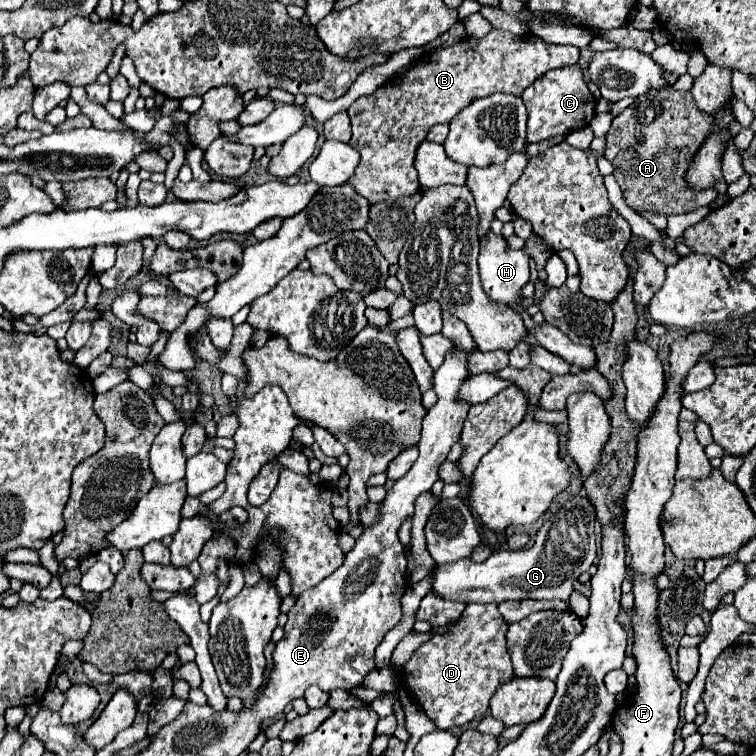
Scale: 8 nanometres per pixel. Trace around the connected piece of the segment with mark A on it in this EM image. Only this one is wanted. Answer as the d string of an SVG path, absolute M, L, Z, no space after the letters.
M672 88L672 96L668 94L668 102L646 102L646 98L638 98L634 104L630 104L628 108L624 108L624 110L612 120L612 128L610 128L610 132L606 134L606 152L604 152L604 156L612 162L616 182L618 182L618 186L622 188L624 200L626 200L626 204L628 204L632 210L636 210L636 212L646 212L646 210L650 210L650 212L656 212L656 214L666 214L666 216L670 216L670 214L692 212L692 210L696 210L696 208L700 208L700 206L708 206L710 202L716 200L716 196L718 196L716 190L692 192L692 190L686 186L686 182L684 182L684 174L686 174L686 170L688 170L688 156L690 156L690 160L692 160L692 156L696 154L696 150L702 146L702 142L706 140L706 136L712 132L712 122L714 122L712 116L706 114L706 112L702 112L702 110L696 106L696 102L694 102L694 98L692 98L690 92L686 92L686 90L676 90L676 88Z

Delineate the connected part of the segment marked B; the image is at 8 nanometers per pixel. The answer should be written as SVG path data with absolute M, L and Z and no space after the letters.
M492 30L480 40L460 40L438 52L426 52L402 76L388 80L370 96L360 96L350 108L352 140L350 146L362 156L350 184L372 204L400 200L420 192L418 172L414 168L416 150L436 124L450 120L472 100L508 92L520 96L542 74L554 68L578 64L576 46L548 44L538 36L516 36L512 32Z

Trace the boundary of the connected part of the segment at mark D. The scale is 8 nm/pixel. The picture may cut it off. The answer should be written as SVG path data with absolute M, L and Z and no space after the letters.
M468 604L454 628L446 634L432 634L402 666L406 686L422 710L436 722L438 730L484 718L498 686L514 678L506 650L506 630L508 624L498 612L498 604Z

